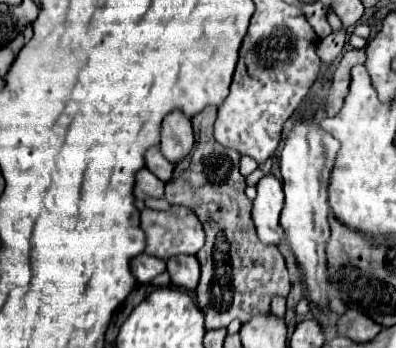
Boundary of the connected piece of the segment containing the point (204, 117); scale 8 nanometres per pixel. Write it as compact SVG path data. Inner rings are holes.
M217 107L203 109L193 119L195 131L195 147L187 159L183 159L175 171L173 179L165 185L165 199L173 205L185 205L195 211L205 229L205 245L199 249L197 259L201 263L201 281L197 285L197 305L205 315L205 329L221 329L227 327L233 319L241 323L249 321L255 313L269 313L269 303L273 295L287 297L289 293L289 275L285 267L285 259L273 245L263 245L257 239L255 225L251 219L251 199L245 195L245 177L239 173L239 153L233 149L225 149L213 137L213 123L217 119Z

